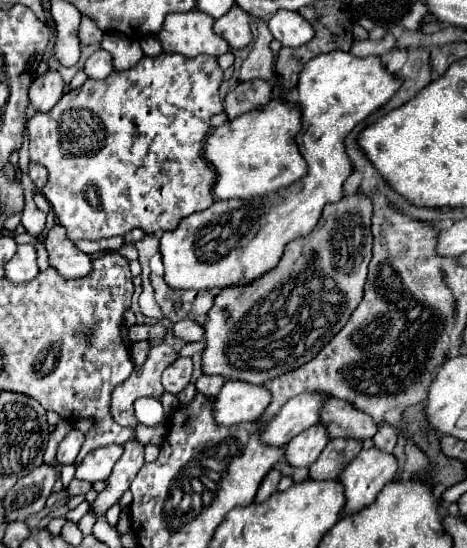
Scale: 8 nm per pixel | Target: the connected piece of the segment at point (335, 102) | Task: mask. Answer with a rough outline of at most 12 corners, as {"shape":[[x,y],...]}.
{"shape":[[378,57],[298,79],[308,173],[214,201],[160,237],[172,289],[274,269],[352,173],[344,137],[400,87]]}

